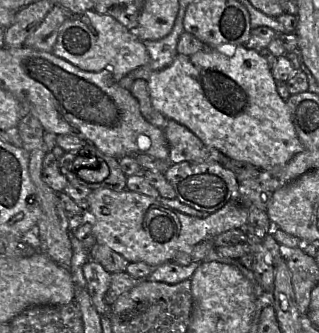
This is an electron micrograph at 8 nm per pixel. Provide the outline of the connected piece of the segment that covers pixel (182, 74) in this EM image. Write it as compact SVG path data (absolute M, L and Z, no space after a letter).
M239 45L232 56L216 48L205 48L192 55L178 54L168 67L153 72L147 84L152 105L158 112L187 127L204 144L228 158L249 163L260 170L271 170L284 166L303 150L287 102L277 91L267 60L257 50Z

